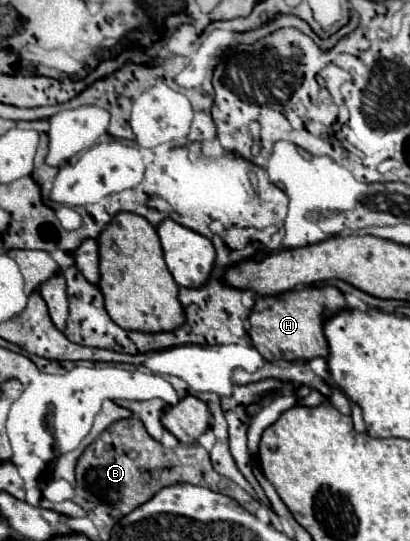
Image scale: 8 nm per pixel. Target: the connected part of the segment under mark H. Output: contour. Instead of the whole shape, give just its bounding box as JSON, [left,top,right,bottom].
[248,286,346,360]

